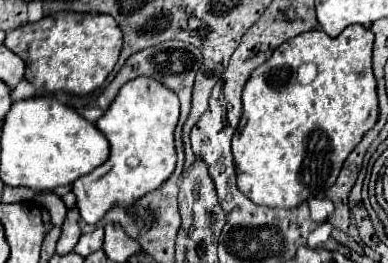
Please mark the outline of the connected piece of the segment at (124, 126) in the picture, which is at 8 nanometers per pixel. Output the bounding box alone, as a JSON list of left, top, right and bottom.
[72,77,180,223]

